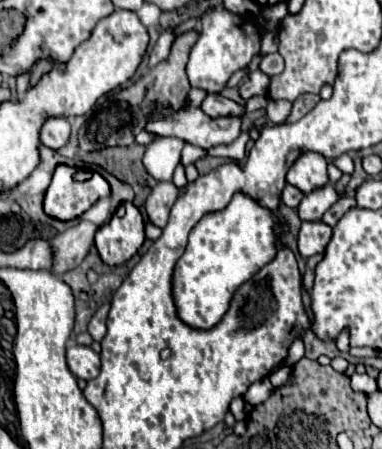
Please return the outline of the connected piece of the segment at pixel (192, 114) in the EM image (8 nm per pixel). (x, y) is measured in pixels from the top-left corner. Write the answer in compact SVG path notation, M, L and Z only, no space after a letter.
M183 107L181 111L159 111L149 125L147 131L161 137L179 137L191 145L211 149L217 145L233 143L241 133L239 117L207 117L201 109Z

